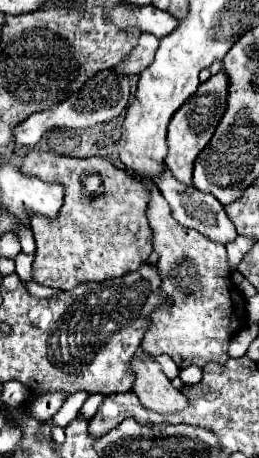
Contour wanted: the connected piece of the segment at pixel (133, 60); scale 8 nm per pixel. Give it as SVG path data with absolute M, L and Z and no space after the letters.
M140 34L138 46L116 66L112 68L116 74L140 74L152 60L154 60L154 50L158 50L158 38L150 34Z

